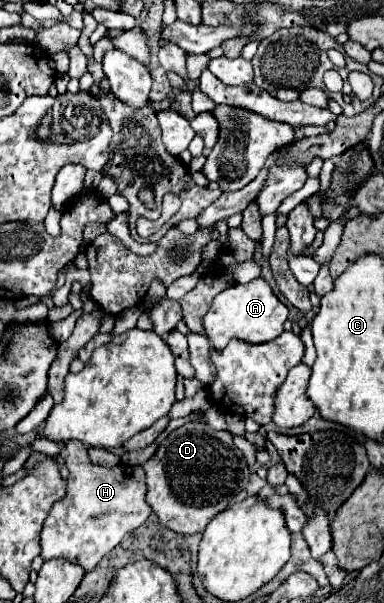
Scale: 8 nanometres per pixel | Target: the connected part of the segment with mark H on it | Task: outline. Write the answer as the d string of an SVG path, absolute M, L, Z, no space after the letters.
M67 441L61 451L69 469L67 495L53 505L43 531L41 531L41 557L45 561L63 557L81 565L85 571L93 571L95 565L121 543L121 539L147 521L151 509L145 501L147 485L143 467L117 465L117 469L105 469L93 465L85 445Z

